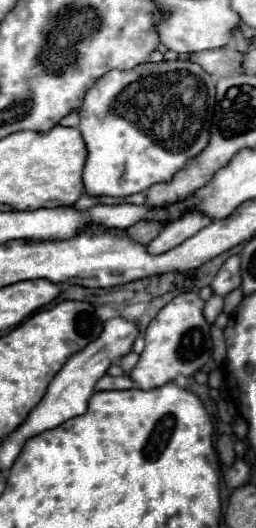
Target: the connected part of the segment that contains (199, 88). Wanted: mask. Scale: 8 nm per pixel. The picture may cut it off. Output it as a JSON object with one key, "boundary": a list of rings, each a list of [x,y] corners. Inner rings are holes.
{"boundary":[[[161,61],[161,63],[143,63],[137,65],[129,71],[109,71],[105,73],[85,95],[85,101],[79,109],[81,115],[81,123],[79,123],[79,131],[83,135],[85,147],[87,147],[87,161],[83,167],[83,187],[85,187],[85,195],[91,197],[99,197],[99,195],[107,195],[107,197],[115,197],[115,199],[125,199],[129,195],[147,191],[151,185],[157,183],[169,183],[169,179],[173,179],[173,175],[177,175],[177,171],[181,171],[191,159],[195,159],[197,155],[201,155],[201,151],[205,151],[205,147],[209,145],[209,127],[207,127],[207,119],[209,119],[209,109],[213,109],[215,105],[215,81],[211,79],[211,75],[207,71],[203,71],[201,65],[193,63],[193,61]]]}

